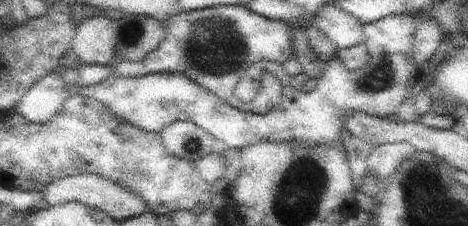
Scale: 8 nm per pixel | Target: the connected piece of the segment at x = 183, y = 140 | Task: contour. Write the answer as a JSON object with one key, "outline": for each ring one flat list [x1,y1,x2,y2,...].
{"outline":[[178,120,167,125,159,135,169,153,191,162,212,154,211,149,216,142,213,135,209,135,207,131,195,123,184,120]]}

